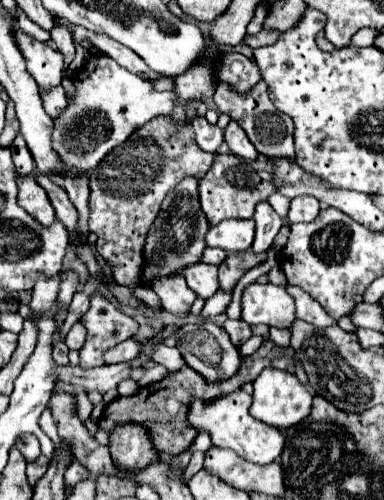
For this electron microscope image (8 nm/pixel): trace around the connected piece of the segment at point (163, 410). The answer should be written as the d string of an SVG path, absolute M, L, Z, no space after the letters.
M268 339L262 343L262 347L252 353L250 357L242 359L242 365L236 373L236 377L230 377L228 381L216 381L216 383L208 383L204 381L204 377L200 377L200 373L196 373L194 369L190 367L182 367L180 371L176 373L168 373L162 381L158 383L152 383L152 385L146 385L142 387L136 395L132 397L118 397L116 401L112 401L106 411L104 411L104 417L100 419L100 427L104 431L110 431L116 423L126 423L126 421L134 421L134 423L142 423L148 427L150 435L152 435L152 441L158 449L158 453L162 457L166 455L176 455L176 453L182 453L190 447L190 443L194 441L194 437L198 435L196 429L192 429L186 421L186 413L188 413L188 401L192 397L200 397L204 401L212 401L216 397L222 397L226 393L232 393L236 389L240 389L244 383L252 383L256 379L256 375L270 367L272 365L272 359L276 359L281 356L284 348L279 348Z

